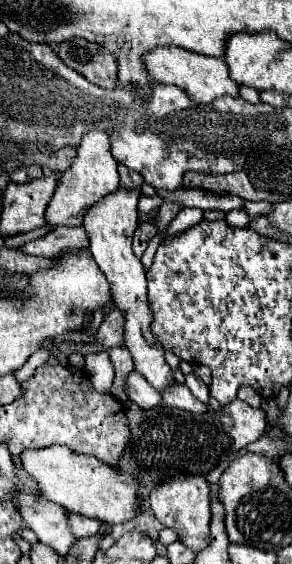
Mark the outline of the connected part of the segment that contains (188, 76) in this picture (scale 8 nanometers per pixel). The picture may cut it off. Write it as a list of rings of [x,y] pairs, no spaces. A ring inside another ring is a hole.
[[[156,47],[142,55],[142,63],[146,67],[146,73],[156,83],[178,85],[198,103],[212,103],[214,99],[218,99],[222,95],[232,95],[232,97],[238,95],[238,85],[230,79],[228,67],[226,67],[224,59],[220,59],[220,57],[206,57],[206,55],[192,53],[192,51],[186,51],[180,47]]]

